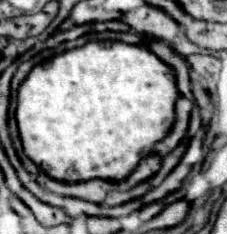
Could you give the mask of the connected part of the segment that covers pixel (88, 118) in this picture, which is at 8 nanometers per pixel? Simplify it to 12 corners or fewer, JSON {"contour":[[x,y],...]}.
{"contour":[[90,41],[18,87],[52,179],[122,181],[174,123],[172,67]]}

